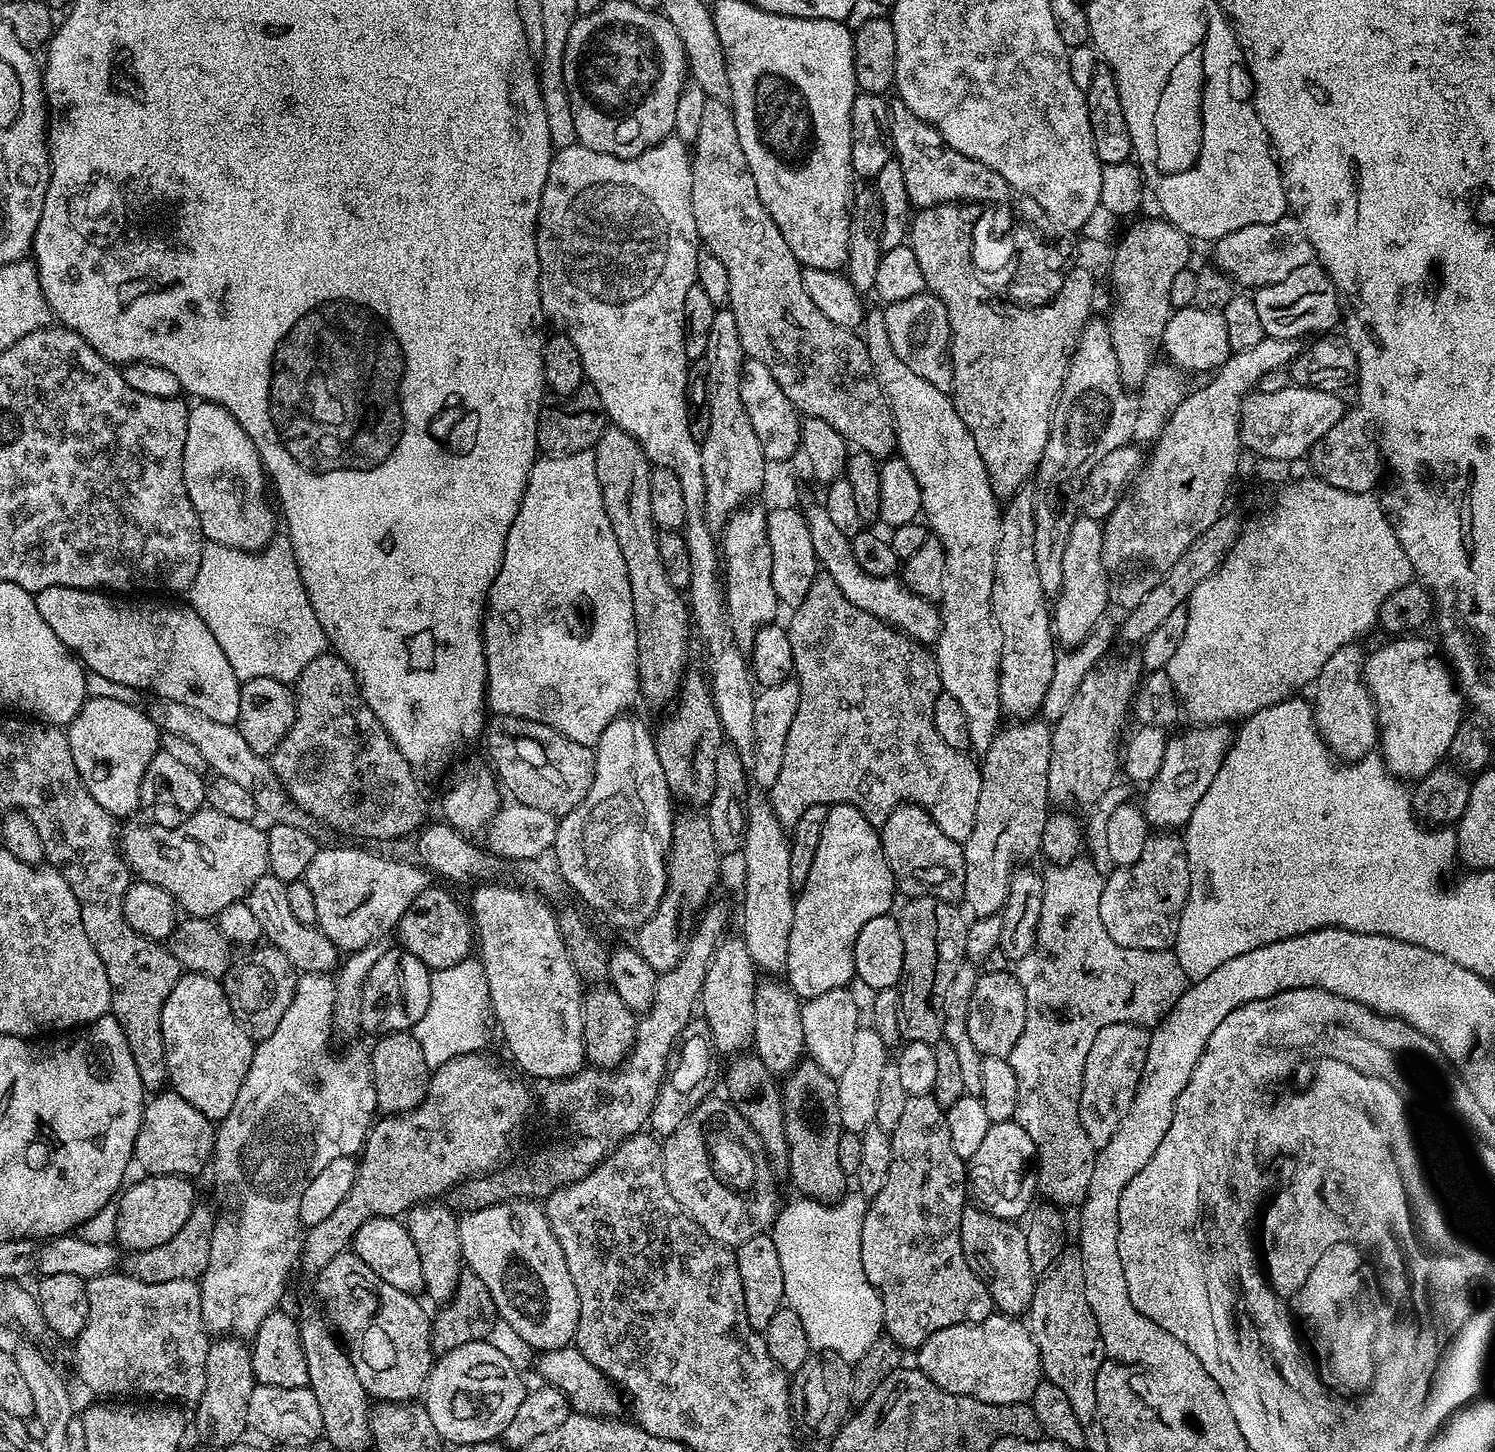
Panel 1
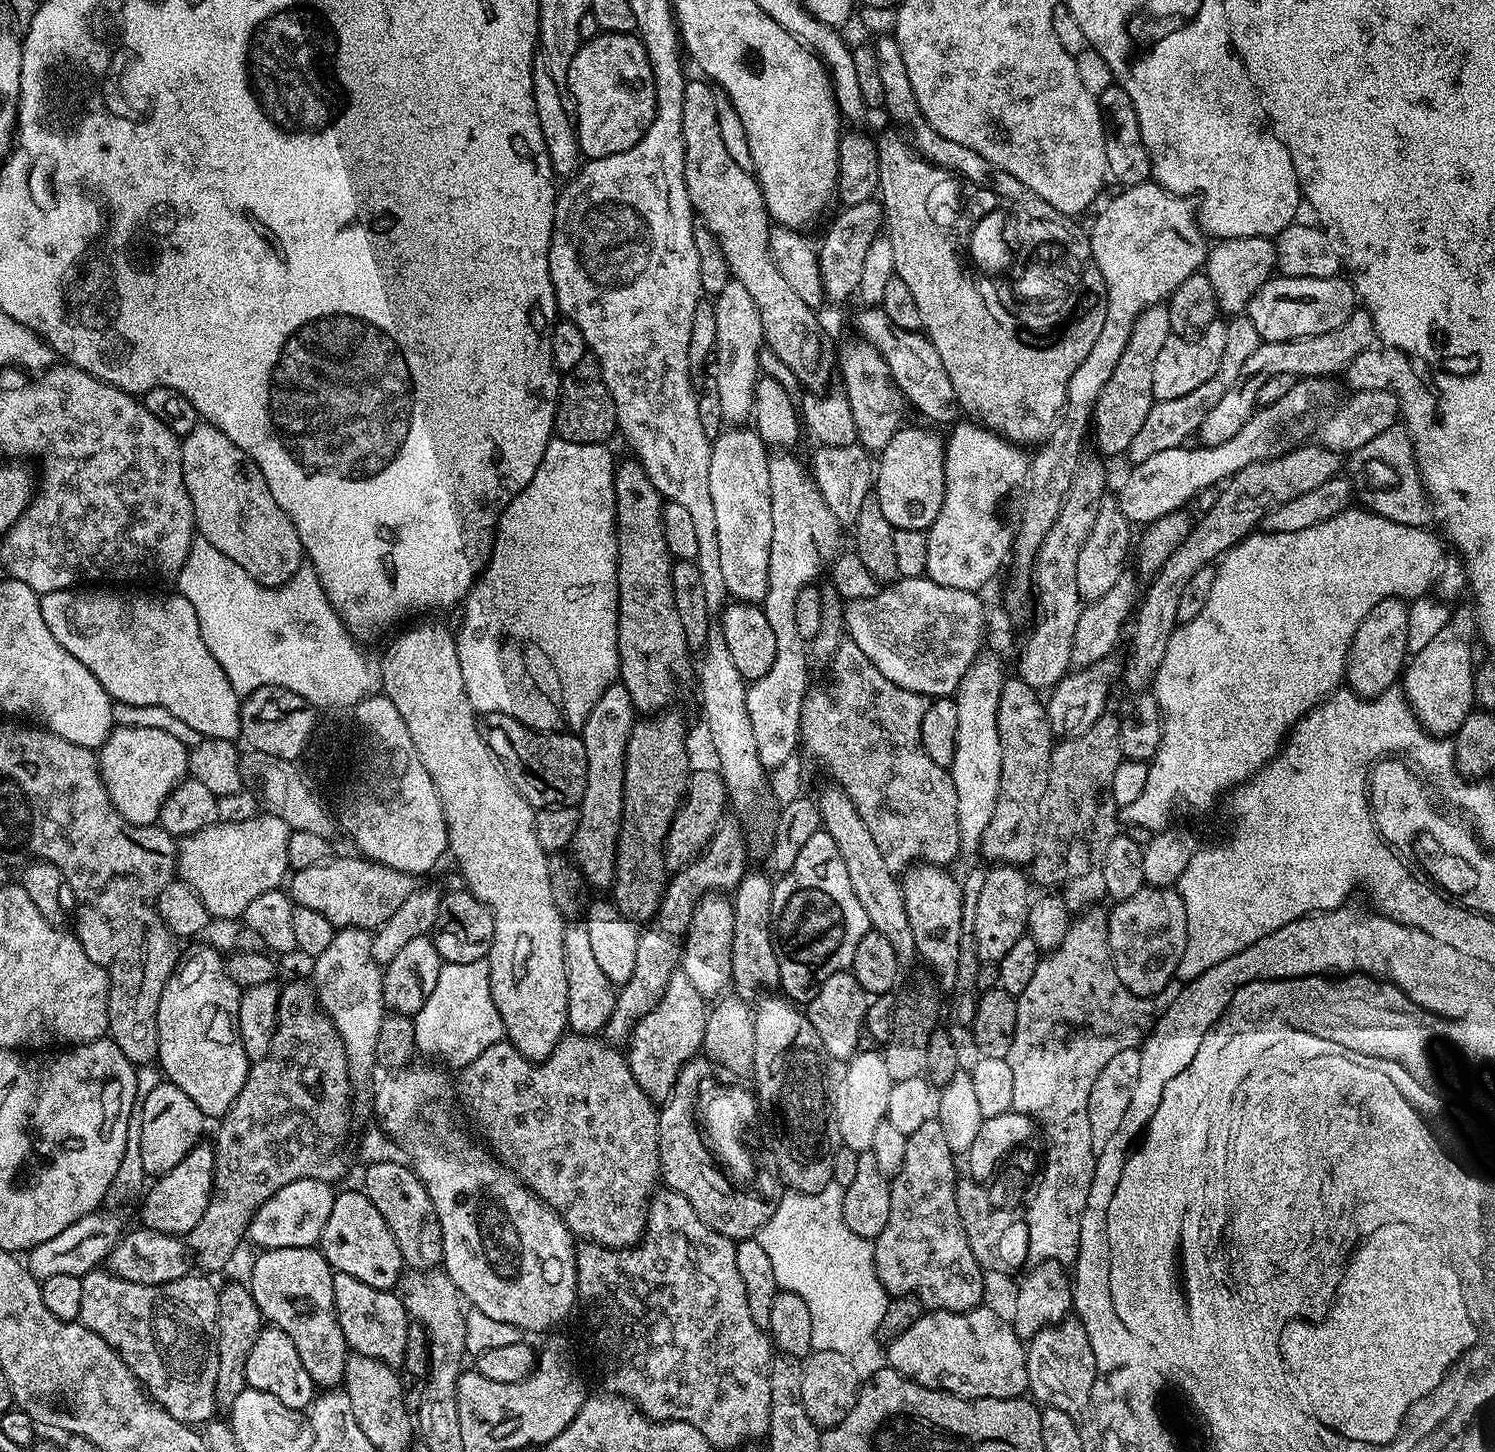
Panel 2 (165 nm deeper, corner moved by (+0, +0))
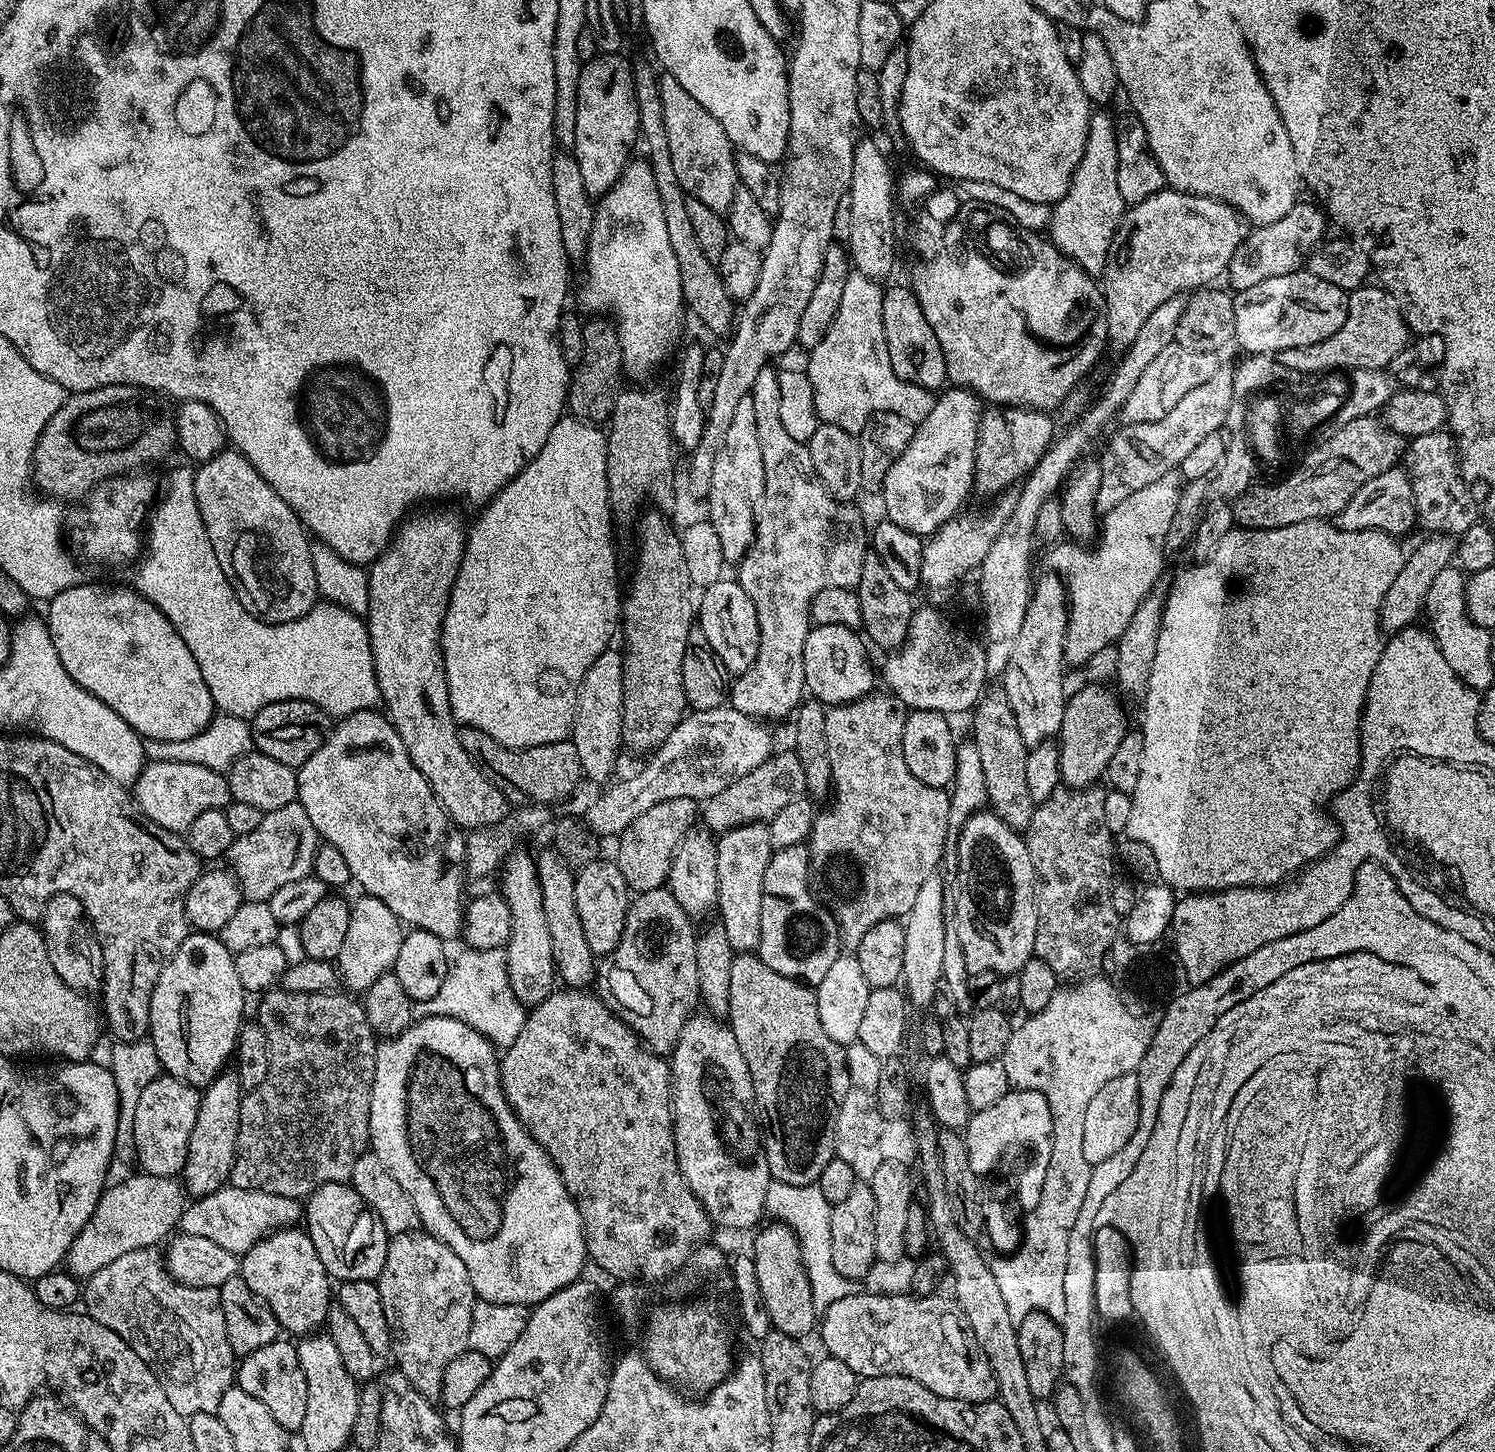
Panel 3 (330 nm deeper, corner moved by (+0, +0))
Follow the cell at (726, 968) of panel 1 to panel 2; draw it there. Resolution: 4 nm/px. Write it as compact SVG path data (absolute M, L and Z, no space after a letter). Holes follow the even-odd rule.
M711 892L696 903L694 918L690 918L690 926L684 937L682 949L682 971L690 982L694 982L694 990L706 998L719 998L729 991L732 983L732 967L730 958L734 950L734 910L731 899L719 892Z

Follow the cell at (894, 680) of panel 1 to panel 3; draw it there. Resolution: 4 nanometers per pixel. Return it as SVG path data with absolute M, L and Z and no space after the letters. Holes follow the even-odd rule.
M888 690L873 691L863 696L861 700L851 700L849 704L831 705L825 714L825 738L826 746L829 747L830 766L832 767L833 796L832 814L828 820L829 824L817 822L812 826L812 832L807 843L809 852L809 869L813 872L821 872L824 875L824 884L829 888L828 896L832 899L830 903L830 915L838 925L838 931L843 947L854 950L858 942L862 942L862 934L870 930L883 920L894 920L908 915L910 906L914 906L914 898L922 887L922 882L930 878L937 871L940 859L944 856L944 839L950 835L948 819L950 818L950 795L945 789L926 786L926 782L918 782L914 774L910 774L910 766L906 766L906 758L902 754L902 729L906 726L906 718L910 709L904 705L896 695Z

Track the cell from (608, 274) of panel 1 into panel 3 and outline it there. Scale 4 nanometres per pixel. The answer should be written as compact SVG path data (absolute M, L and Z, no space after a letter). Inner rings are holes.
M640 158L629 159L628 164L622 170L618 182L608 190L605 196L599 197L595 205L596 213L594 214L594 224L590 229L590 242L588 249L582 261L584 267L584 285L580 289L575 289L574 300L581 304L588 311L588 314L595 314L600 318L611 318L618 330L618 342L622 346L622 358L624 359L624 372L632 375L636 382L644 382L647 376L655 374L656 370L663 366L668 355L672 352L672 347L676 344L676 339L680 336L680 327L684 324L686 309L684 306L684 295L682 294L682 278L678 274L678 261L674 255L674 249L670 246L670 237L666 231L666 214L662 214L662 198L658 198L658 186L654 182L654 174L647 159Z

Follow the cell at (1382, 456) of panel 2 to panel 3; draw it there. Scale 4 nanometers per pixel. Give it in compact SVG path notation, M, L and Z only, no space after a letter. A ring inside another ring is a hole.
M1448 430L1411 437L1402 457L1403 467L1412 480L1416 519L1428 534L1459 538L1478 522L1478 500L1472 497L1469 481L1460 470L1456 442Z

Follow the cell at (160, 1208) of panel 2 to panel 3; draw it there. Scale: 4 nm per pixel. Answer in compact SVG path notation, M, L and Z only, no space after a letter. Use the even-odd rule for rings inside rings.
M234 1070L221 1072L200 1092L198 1122L194 1122L194 1131L190 1133L190 1150L186 1150L186 1166L182 1173L182 1185L189 1197L214 1194L214 1190L231 1181L240 1129L240 1103L244 1094Z

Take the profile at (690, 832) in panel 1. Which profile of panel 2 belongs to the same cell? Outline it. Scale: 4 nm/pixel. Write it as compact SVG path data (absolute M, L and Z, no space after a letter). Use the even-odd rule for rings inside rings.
M661 710L647 718L635 721L624 751L624 819L620 837L616 839L616 879L610 889L611 899L619 912L633 922L651 921L660 898L664 895L666 865L664 863L664 839L688 789L688 748L684 745L684 720L673 710Z

